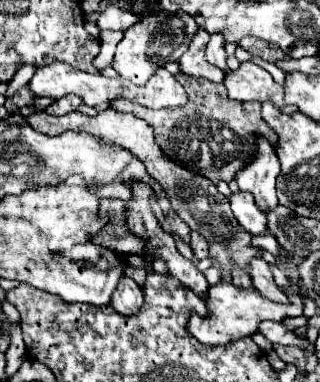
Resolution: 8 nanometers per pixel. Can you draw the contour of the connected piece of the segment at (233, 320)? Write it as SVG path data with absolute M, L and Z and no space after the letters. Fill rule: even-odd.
M217 283L203 297L203 301L207 305L207 315L201 317L199 313L191 313L191 317L187 321L187 333L191 333L203 345L227 345L235 339L243 339L243 337L253 335L257 331L259 323L265 319L281 321L285 317L301 317L303 315L303 303L297 297L299 287L295 287L291 283L291 287L285 293L291 299L291 303L279 305L279 303L273 303L273 301L261 297L259 291L245 291L245 289L239 289L231 283Z

